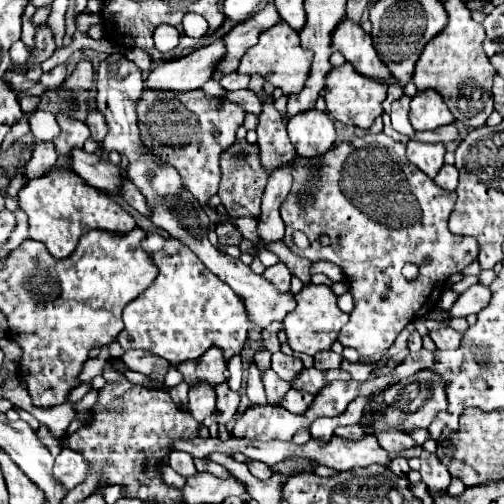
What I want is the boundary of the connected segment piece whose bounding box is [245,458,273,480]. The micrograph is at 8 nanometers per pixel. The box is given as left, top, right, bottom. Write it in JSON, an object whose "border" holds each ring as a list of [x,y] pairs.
{"border":[[[247,458],[245,463],[247,464],[250,472],[260,480],[267,480],[273,475],[273,471],[270,467],[263,462]]]}

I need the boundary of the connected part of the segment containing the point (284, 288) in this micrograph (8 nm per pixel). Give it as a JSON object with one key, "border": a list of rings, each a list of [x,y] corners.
{"border":[[[277,262],[275,266],[269,266],[262,275],[267,276],[267,280],[271,280],[279,288],[279,292],[289,292],[293,274],[283,262]]]}

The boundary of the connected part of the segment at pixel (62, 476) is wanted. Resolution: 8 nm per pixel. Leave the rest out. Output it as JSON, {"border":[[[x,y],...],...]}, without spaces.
{"border":[[[61,450],[61,454],[55,458],[55,466],[53,466],[55,478],[67,486],[69,490],[75,488],[77,484],[81,484],[87,476],[87,462],[83,460],[83,456],[79,452],[73,450]]]}

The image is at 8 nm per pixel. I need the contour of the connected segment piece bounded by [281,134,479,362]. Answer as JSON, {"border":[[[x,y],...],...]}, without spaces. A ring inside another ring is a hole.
{"border":[[[377,134],[373,138],[371,136],[347,138],[345,142],[337,144],[331,152],[317,156],[319,160],[319,164],[315,164],[317,170],[311,170],[313,168],[311,158],[295,158],[293,172],[291,172],[293,174],[291,192],[281,204],[281,218],[287,226],[283,242],[295,254],[309,258],[311,262],[327,260],[337,264],[343,270],[355,306],[349,314],[349,324],[343,328],[343,332],[339,332],[339,342],[343,346],[355,348],[365,362],[371,360],[375,354],[385,352],[407,324],[429,314],[437,306],[449,276],[467,268],[473,260],[477,260],[479,254],[479,244],[475,238],[451,234],[447,228],[449,214],[453,212],[457,200],[456,193],[441,190],[431,178],[423,176],[423,172],[401,162],[405,160],[405,146],[395,144],[383,134]],[[313,174],[319,174],[317,180],[319,184],[315,184],[315,188],[311,190],[313,194],[311,202],[303,202],[301,194],[305,192]],[[295,232],[303,232],[309,238],[309,246],[305,250],[297,248],[293,240]],[[323,234],[329,236],[331,240],[329,246],[321,244]],[[407,262],[419,266],[419,276],[413,280],[407,280],[401,274],[401,268]]]}

